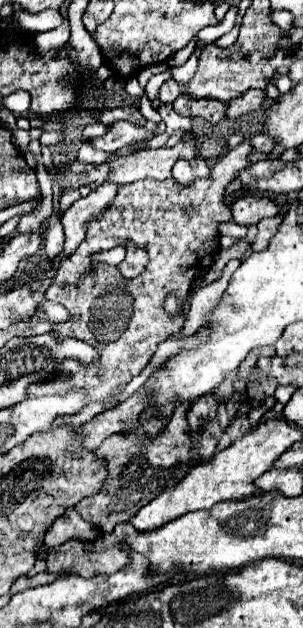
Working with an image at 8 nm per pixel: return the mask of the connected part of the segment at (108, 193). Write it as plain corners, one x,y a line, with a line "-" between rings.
106,181
104,185
100,185
94,193
90,193
88,197
80,197
64,215
62,215
62,225
64,225
64,247
62,251
48,259
46,263
40,261
36,263
36,269
32,269
32,273
26,273
26,277
40,277
42,273
46,273
54,263
62,261
64,257
72,255
80,241
84,241
84,235
86,235
86,225
90,219
96,219
100,217
108,205
114,201
116,197
116,189
118,185
116,183
110,183

